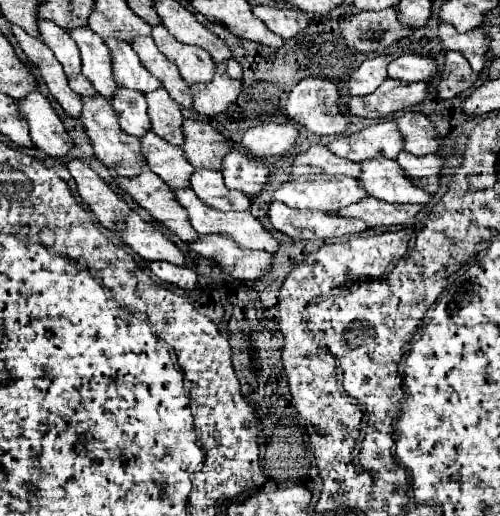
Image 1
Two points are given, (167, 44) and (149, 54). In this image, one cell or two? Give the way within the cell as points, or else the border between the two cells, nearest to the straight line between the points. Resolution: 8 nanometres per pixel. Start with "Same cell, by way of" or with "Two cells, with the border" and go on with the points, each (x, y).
Two cells, with the border (151, 37), (154, 39), (158, 50), (176, 64), (180, 76), (191, 87)

